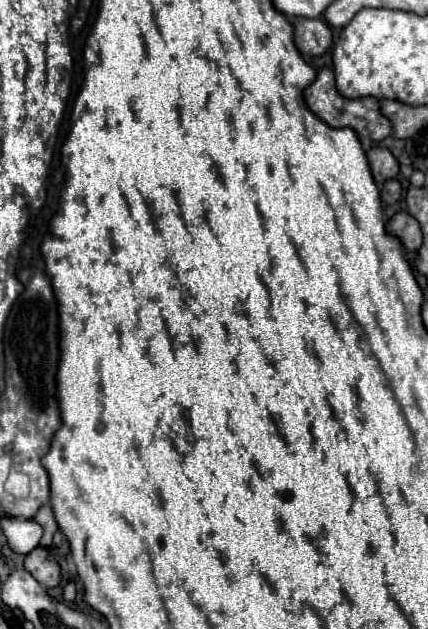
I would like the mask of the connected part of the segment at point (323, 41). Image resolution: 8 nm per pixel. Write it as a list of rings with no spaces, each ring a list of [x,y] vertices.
[[[289,17],[293,25],[293,39],[295,47],[305,57],[321,57],[333,43],[331,27],[321,19],[307,19],[307,17]]]

